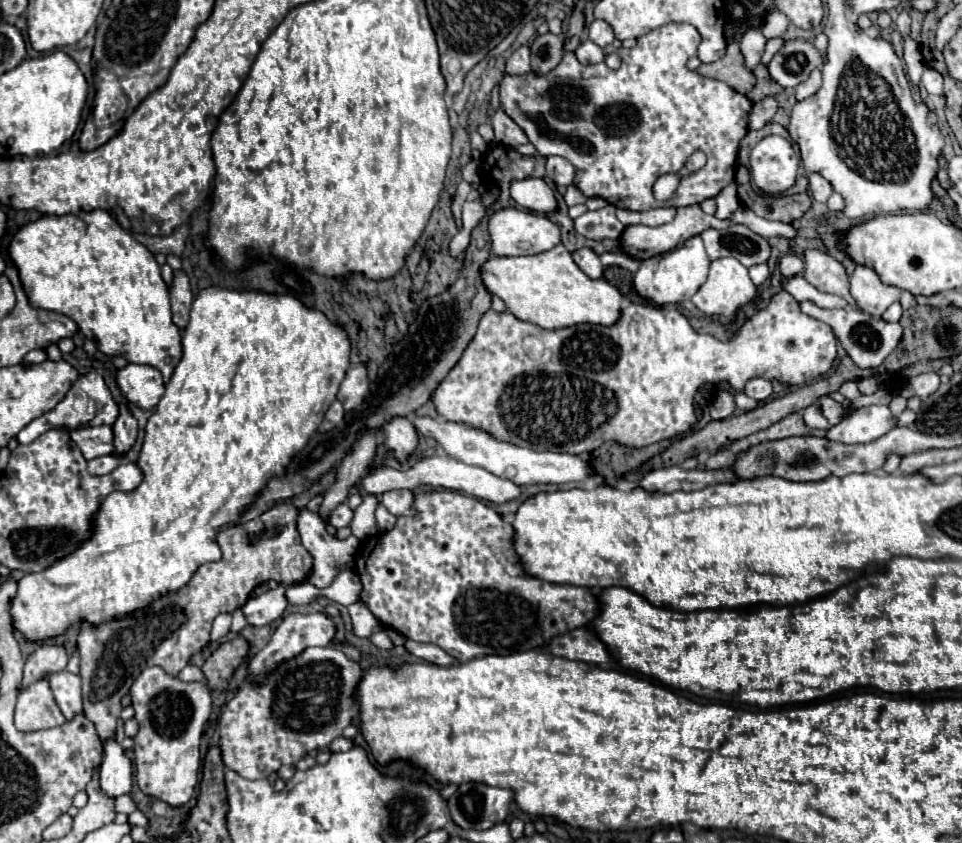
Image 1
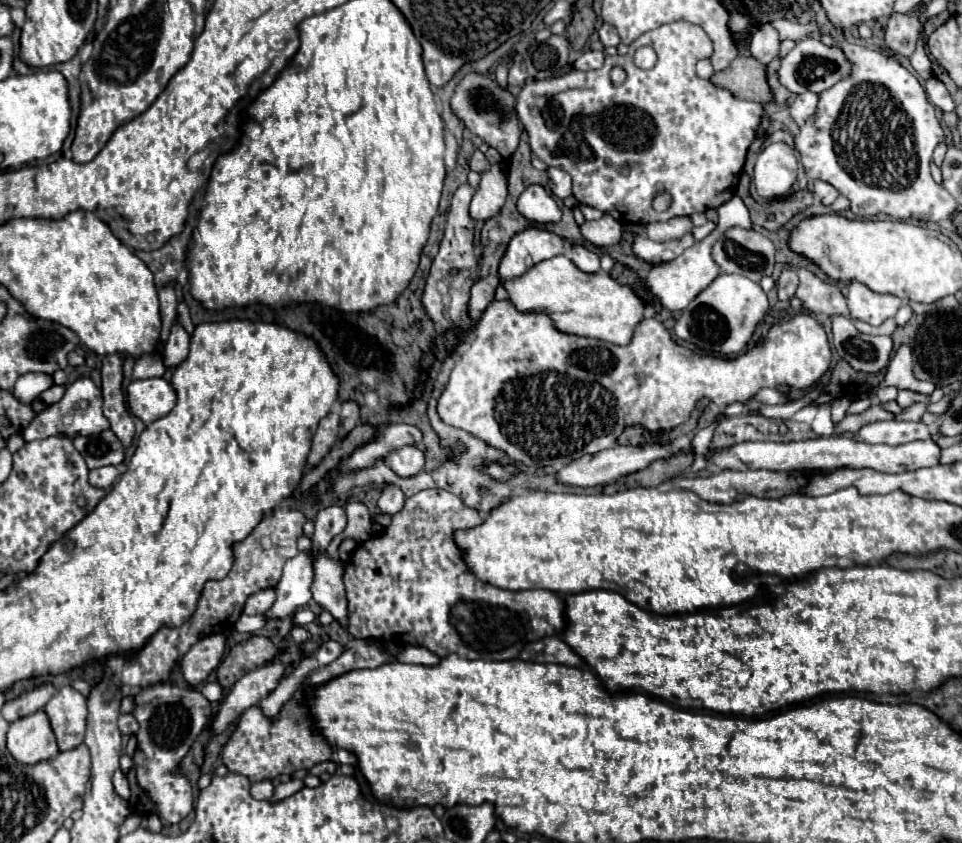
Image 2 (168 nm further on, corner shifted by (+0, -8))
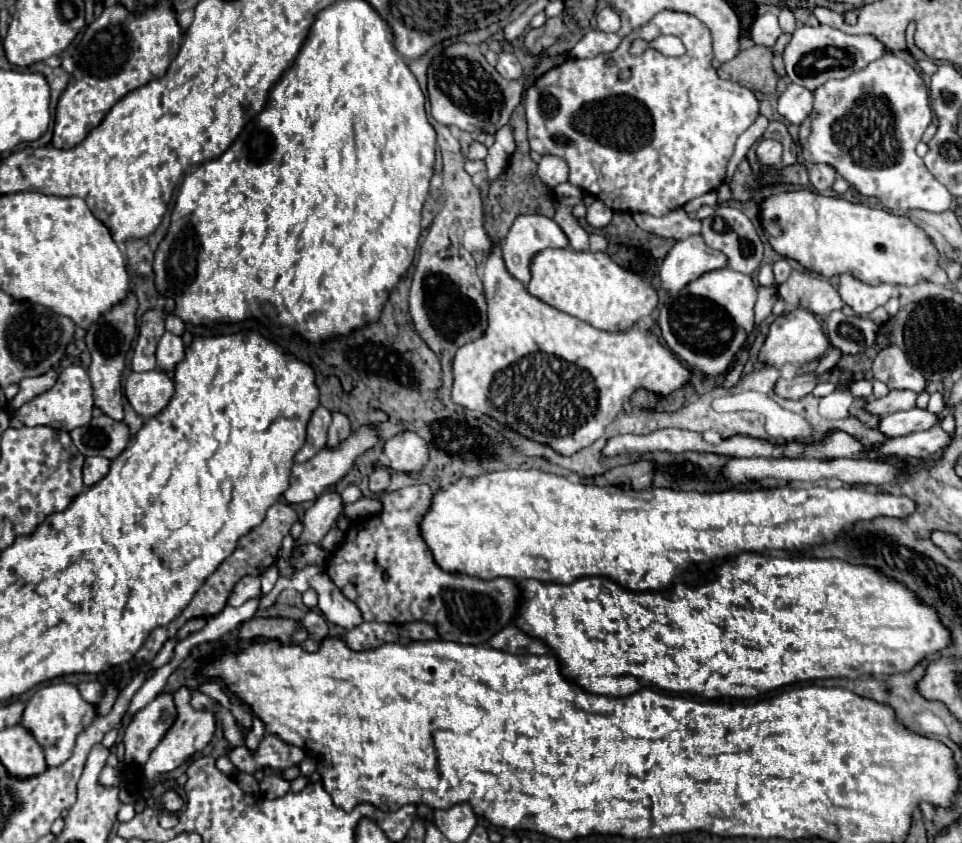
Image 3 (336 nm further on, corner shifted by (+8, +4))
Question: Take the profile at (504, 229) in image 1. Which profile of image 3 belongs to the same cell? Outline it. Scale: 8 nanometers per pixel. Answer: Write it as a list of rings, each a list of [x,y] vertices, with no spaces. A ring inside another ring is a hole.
[[[518,215],[506,239],[500,243],[502,257],[508,273],[522,281],[530,281],[530,261],[546,247],[566,247],[568,237],[564,231],[544,215]]]

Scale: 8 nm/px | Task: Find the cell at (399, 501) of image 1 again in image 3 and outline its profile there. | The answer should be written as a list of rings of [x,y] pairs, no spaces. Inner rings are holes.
[[[376,467],[374,473],[370,475],[370,491],[372,493],[384,493],[386,487],[390,485],[390,473],[386,467]]]

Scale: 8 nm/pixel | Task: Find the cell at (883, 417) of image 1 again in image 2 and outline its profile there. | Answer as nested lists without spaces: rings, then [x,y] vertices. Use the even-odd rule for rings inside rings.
[[[878,421],[864,425],[856,433],[856,441],[864,443],[886,443],[886,445],[904,445],[916,439],[930,439],[930,429],[922,421],[908,423],[908,421]]]

